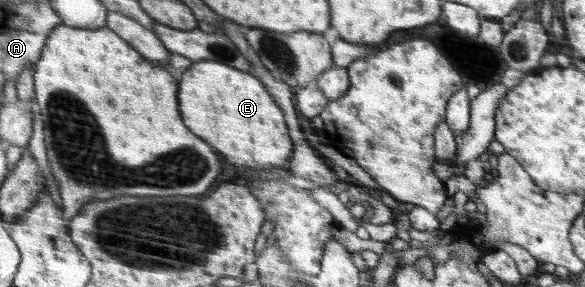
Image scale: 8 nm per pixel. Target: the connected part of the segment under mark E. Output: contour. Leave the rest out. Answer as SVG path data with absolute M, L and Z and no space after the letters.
M201 60L180 72L181 75L181 115L189 123L189 131L201 135L207 143L213 143L223 157L239 169L279 168L291 155L293 143L289 139L285 111L276 103L275 98L261 80L249 72L241 71L221 61Z

